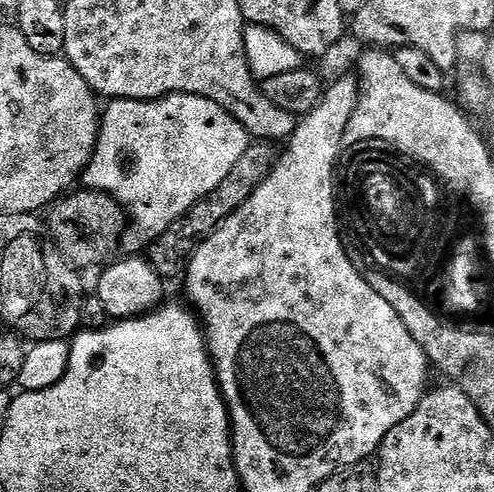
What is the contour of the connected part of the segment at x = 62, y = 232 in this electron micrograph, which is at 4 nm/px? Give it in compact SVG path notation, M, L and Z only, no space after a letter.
M87 187L81 188L81 193L69 192L67 195L61 196L58 203L51 206L50 212L46 217L46 229L52 232L51 244L65 258L72 259L75 255L84 265L96 265L108 252L112 249L112 244L117 244L118 239L123 238L126 228L126 215L113 198L106 193L97 193L95 189Z

